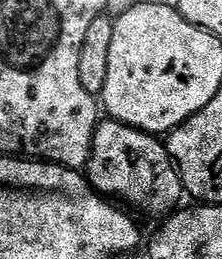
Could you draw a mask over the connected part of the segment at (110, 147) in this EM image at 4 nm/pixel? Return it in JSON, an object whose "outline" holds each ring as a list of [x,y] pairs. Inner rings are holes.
{"outline":[[[103,119],[94,129],[90,163],[84,172],[90,187],[99,196],[123,205],[131,204],[142,212],[151,212],[161,218],[169,217],[184,200],[182,179],[178,177],[178,169],[174,167],[165,143],[157,135],[142,132],[118,120]]]}

